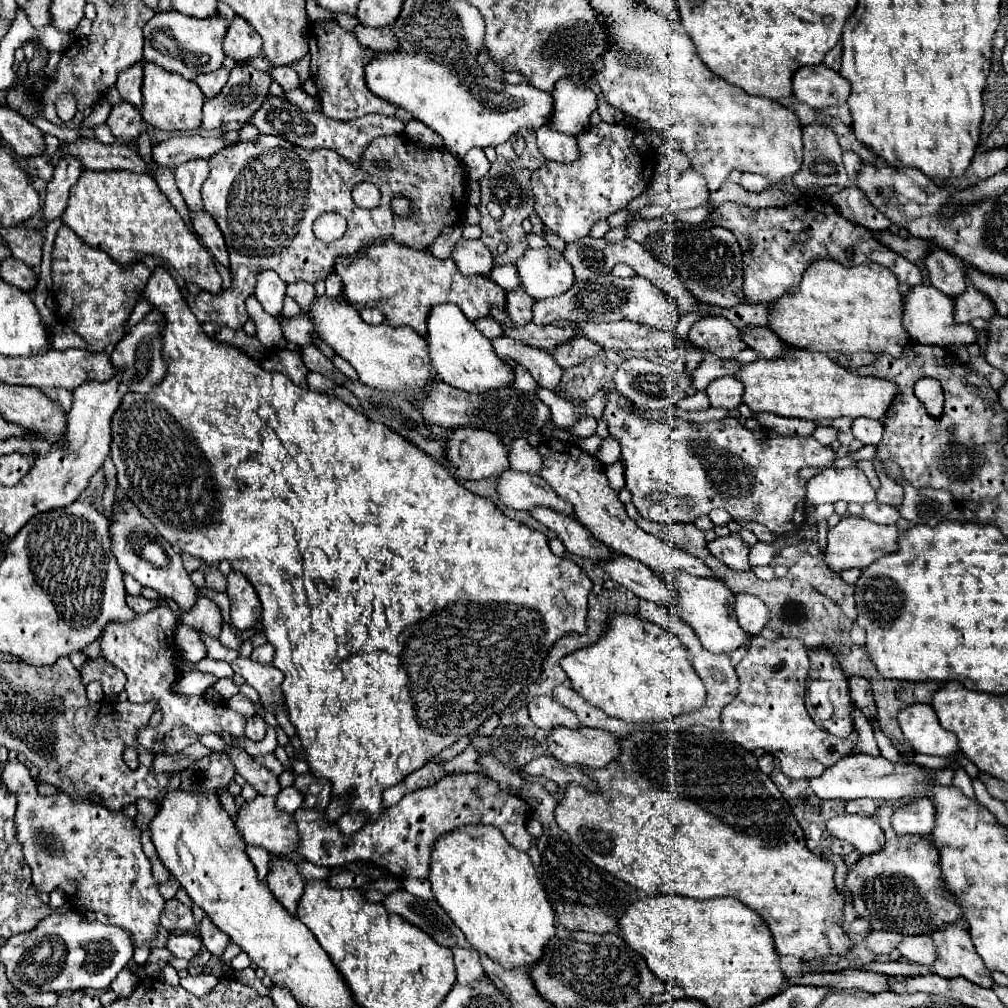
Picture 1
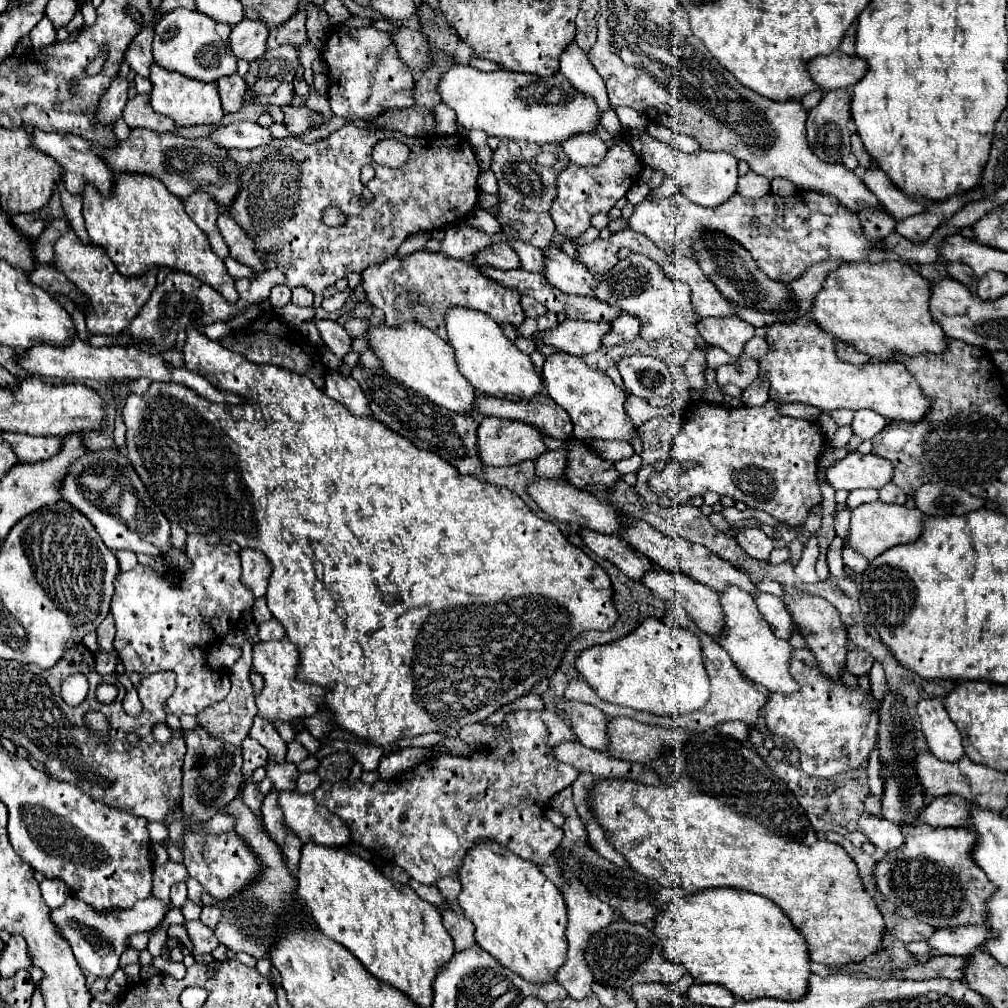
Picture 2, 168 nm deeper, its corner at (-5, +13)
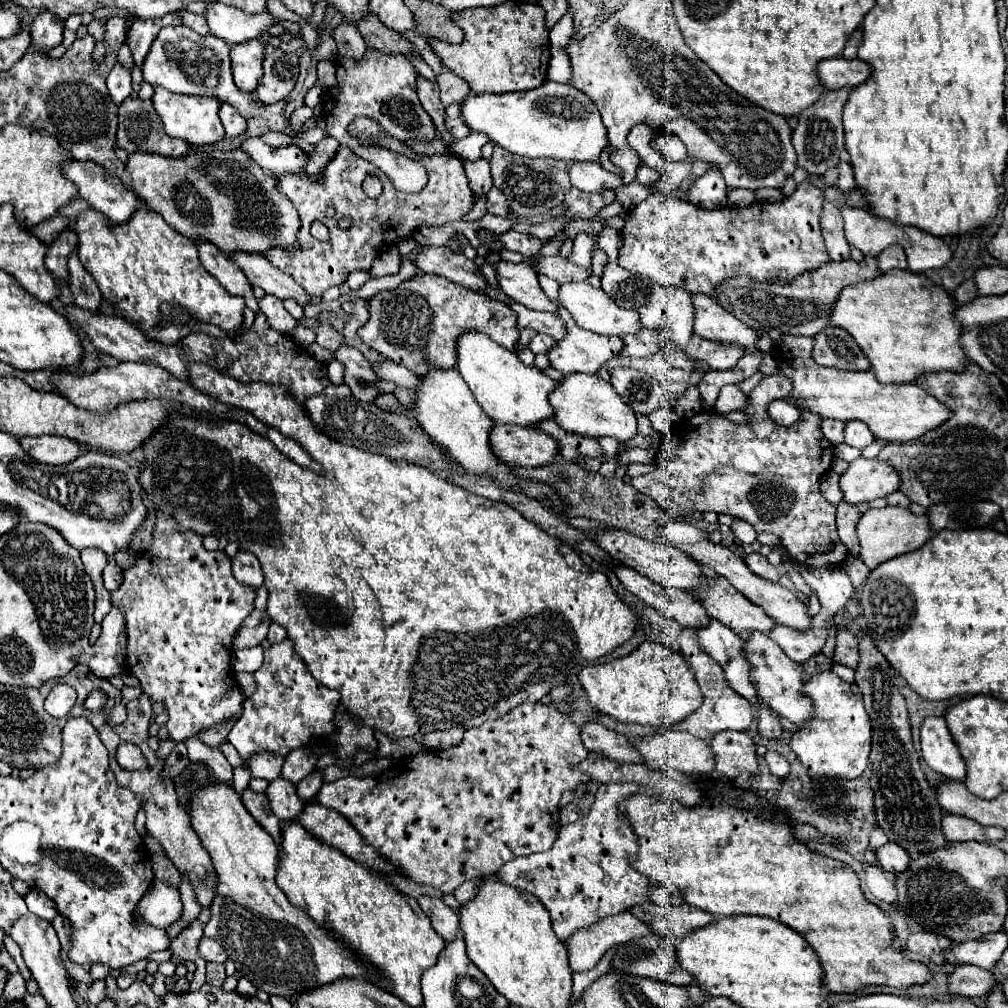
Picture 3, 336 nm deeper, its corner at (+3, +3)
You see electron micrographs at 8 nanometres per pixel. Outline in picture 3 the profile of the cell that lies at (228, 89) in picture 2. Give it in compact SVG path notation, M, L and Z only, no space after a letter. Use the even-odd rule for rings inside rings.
M221 104L221 110L219 110L219 118L225 126L225 132L227 132L227 138L237 138L239 134L243 134L247 130L247 122L241 114L235 112L235 108L231 108L229 104Z

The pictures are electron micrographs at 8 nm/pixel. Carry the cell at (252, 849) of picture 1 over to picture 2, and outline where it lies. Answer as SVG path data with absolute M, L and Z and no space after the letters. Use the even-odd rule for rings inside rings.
M247 782L243 784L243 802L251 808L251 812L255 812L255 816L259 818L259 822L263 822L263 816L261 816L261 808L263 808L263 794L257 790L257 784L255 782Z

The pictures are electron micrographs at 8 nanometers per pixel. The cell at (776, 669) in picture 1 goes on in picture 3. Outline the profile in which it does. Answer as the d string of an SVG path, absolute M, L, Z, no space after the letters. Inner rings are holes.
M819 672L809 678L807 692L815 702L817 716L797 730L791 738L791 750L799 756L801 764L811 774L857 778L865 772L871 752L871 722L863 706L863 694L857 684L843 682L837 674ZM853 690L853 692L851 692Z

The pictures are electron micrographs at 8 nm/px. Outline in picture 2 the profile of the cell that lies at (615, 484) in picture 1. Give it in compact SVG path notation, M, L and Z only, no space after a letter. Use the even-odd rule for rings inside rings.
M555 352L551 356L547 356L545 366L543 366L543 376L545 376L545 386L547 386L547 394L567 410L567 414L571 416L573 422L573 436L579 440L593 440L593 436L597 438L605 438L605 440L625 440L631 442L631 438L635 436L635 426L631 424L631 420L627 418L625 410L623 410L623 402L625 402L625 390L617 388L613 384L613 380L599 370L591 370L587 368L587 364L571 354L563 354L563 352Z

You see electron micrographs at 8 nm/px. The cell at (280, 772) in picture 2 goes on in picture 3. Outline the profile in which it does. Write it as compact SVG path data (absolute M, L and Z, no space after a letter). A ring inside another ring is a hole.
M285 778L273 780L265 794L267 794L269 802L271 802L271 810L283 822L295 820L295 816L299 816L303 812L303 808L305 808L305 800L301 800L297 796L295 784L285 780Z

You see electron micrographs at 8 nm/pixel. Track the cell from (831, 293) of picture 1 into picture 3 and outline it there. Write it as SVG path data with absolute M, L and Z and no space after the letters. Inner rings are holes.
M899 270L899 272L887 272L887 276L877 276L877 278L871 280L871 282L867 280L867 282L859 282L859 284L853 284L853 286L843 288L839 300L835 302L835 306L833 306L833 310L831 310L831 324L841 326L841 328L845 328L847 332L851 332L851 336L857 340L857 344L861 346L861 350L867 354L867 358L869 358L869 362L871 362L871 370L877 374L877 380L879 380L881 384L911 384L911 382L915 382L915 380L917 380L921 374L925 374L925 372L941 372L941 370L963 372L963 370L965 370L969 358L967 358L965 350L963 350L961 344L959 344L959 336L963 334L963 328L961 328L961 322L955 318L955 310L957 310L957 306L955 306L955 302L953 302L953 296L951 296L951 292L947 292L943 286L935 284L933 280L929 280L929 278L923 276L923 274L913 274L913 272L909 272L909 270Z

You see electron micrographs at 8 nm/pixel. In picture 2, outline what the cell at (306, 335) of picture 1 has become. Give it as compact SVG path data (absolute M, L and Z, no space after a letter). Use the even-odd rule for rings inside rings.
M315 320L315 326L321 332L323 342L331 348L333 354L343 358L349 352L351 336L345 332L345 328L339 322L335 322L335 320Z

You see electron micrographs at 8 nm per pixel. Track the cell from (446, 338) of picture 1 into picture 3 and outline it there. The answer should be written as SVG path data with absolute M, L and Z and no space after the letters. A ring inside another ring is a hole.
M463 334L457 344L457 370L467 382L471 394L481 404L487 416L495 422L535 426L543 420L553 418L553 406L549 404L549 394L555 390L557 382L545 372L525 366L515 352L495 344L485 334Z

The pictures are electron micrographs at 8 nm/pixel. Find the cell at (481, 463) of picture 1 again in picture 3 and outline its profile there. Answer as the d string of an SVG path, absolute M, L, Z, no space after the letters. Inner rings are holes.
M497 424L491 432L493 452L509 466L545 466L559 456L557 440L535 426Z

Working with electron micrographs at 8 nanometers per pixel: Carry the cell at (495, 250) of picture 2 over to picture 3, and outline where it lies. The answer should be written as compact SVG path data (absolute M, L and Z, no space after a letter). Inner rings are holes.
M499 262L495 264L497 278L501 284L501 290L515 302L531 308L531 310L541 310L541 312L551 312L557 314L559 306L543 294L539 282L537 282L537 272L527 264L511 264L511 262Z

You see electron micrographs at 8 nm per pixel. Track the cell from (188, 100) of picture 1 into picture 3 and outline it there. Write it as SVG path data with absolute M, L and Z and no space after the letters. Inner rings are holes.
M155 88L153 104L155 104L157 114L163 120L165 132L173 138L181 138L181 140L189 142L191 146L211 146L211 144L217 144L225 138L225 130L219 120L219 114L217 114L219 106L221 106L219 98L185 96L185 94L173 94L163 88Z

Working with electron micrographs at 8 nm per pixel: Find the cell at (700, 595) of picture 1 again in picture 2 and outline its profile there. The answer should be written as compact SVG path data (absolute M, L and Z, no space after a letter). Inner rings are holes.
M725 586L725 590L719 592L719 604L723 610L723 628L715 640L729 652L735 666L747 678L765 686L771 692L799 690L799 684L789 674L791 646L787 640L779 640L775 638L775 634L771 634L771 628L767 626L767 620L759 614L753 596L737 586Z

